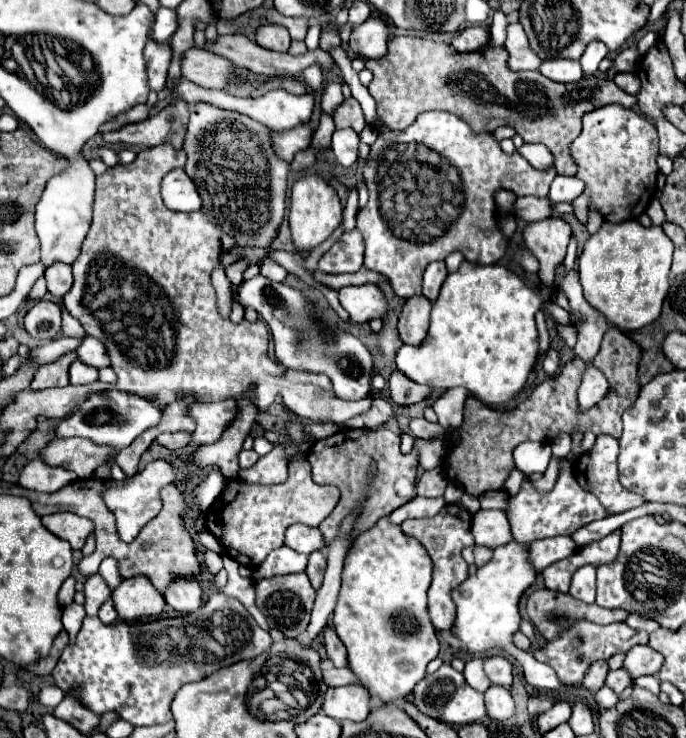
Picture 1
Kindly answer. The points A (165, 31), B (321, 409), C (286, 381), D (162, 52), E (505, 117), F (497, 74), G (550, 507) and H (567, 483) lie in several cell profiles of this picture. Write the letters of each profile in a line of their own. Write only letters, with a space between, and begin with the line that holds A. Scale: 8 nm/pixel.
A
B C
D
E F
G H

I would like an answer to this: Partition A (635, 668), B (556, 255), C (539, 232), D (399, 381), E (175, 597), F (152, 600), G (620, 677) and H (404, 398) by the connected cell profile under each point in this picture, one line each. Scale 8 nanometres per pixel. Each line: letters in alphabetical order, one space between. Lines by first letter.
A
B C
D H
E
F
G

